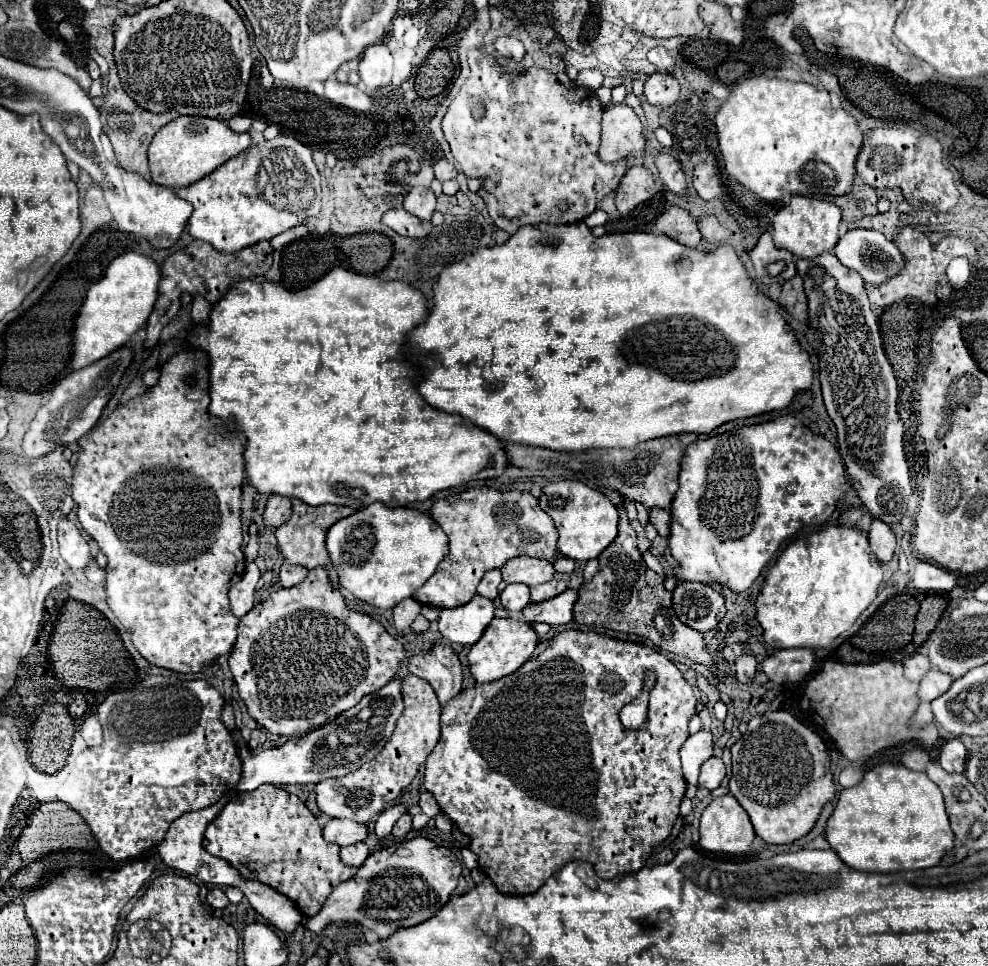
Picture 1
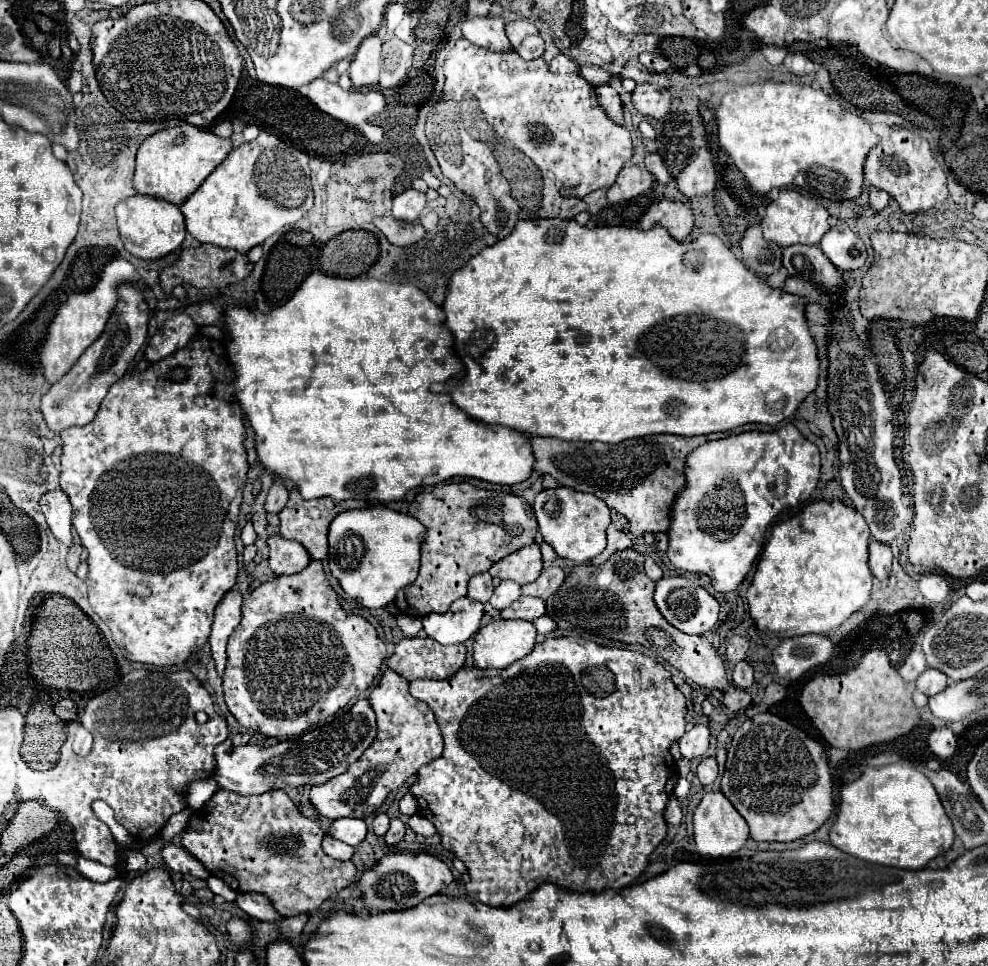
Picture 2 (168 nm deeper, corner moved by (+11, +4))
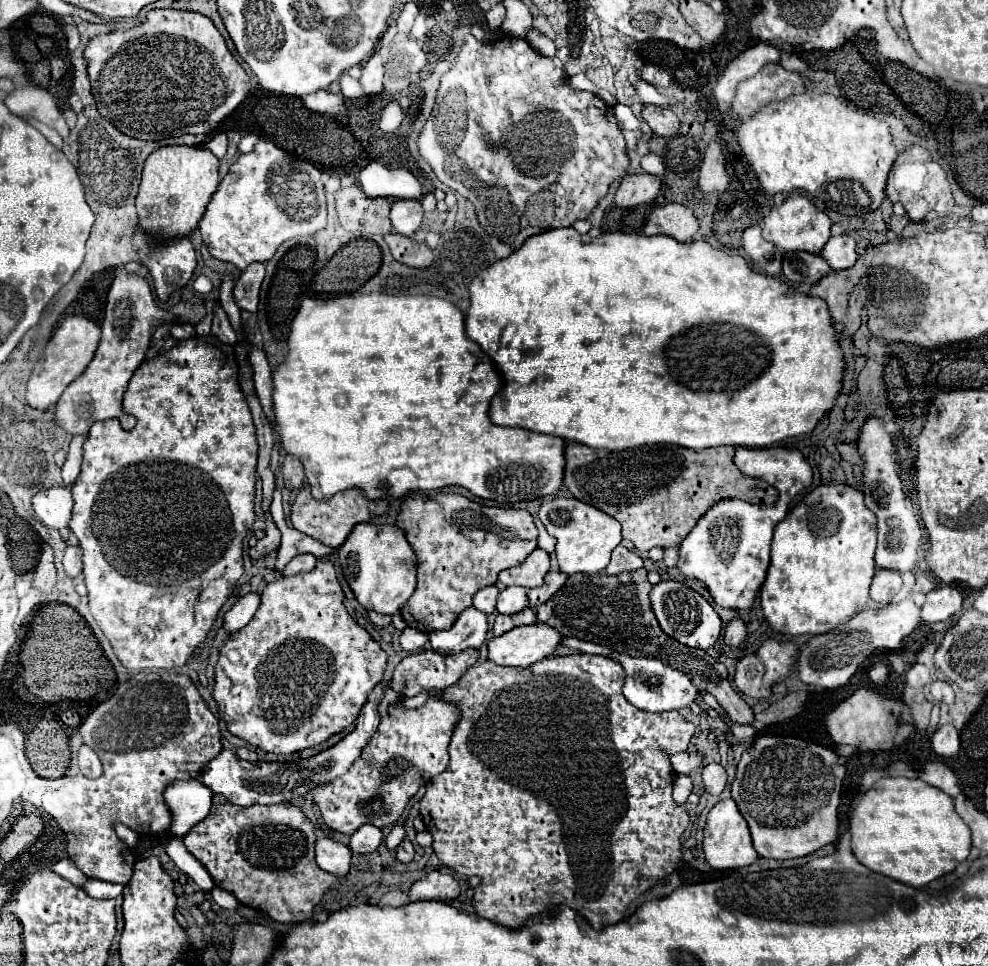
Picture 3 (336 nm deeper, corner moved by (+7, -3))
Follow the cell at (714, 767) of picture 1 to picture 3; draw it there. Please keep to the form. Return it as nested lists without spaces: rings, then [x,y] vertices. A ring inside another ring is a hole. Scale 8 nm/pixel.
[[[709,763],[703,767],[703,785],[705,791],[711,795],[719,795],[725,789],[727,773],[719,763]]]

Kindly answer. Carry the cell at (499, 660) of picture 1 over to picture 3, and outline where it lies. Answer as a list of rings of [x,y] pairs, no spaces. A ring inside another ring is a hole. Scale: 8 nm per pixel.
[[[535,623],[527,627],[515,627],[499,637],[489,639],[487,659],[497,665],[529,667],[551,655],[559,643],[561,633],[549,625]]]

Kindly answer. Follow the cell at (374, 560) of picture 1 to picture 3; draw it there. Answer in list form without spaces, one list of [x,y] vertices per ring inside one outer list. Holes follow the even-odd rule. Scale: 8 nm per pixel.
[[[359,523],[353,527],[345,543],[339,549],[331,551],[331,555],[337,557],[343,577],[347,579],[361,607],[385,615],[395,615],[413,595],[417,579],[417,559],[413,547],[407,541],[407,535],[403,533],[405,531],[397,525]]]

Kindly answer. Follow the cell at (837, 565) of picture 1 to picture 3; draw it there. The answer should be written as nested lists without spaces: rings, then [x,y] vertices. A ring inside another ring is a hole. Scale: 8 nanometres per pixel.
[[[841,483],[815,487],[775,527],[771,543],[771,565],[759,593],[765,621],[785,637],[823,635],[837,625],[847,623],[869,603],[869,587],[875,575],[875,543],[877,519],[865,507],[861,491]]]

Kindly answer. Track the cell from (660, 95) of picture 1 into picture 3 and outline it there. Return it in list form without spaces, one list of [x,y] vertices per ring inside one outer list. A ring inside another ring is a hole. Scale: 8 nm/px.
[[[645,105],[643,107],[643,119],[645,123],[653,129],[653,133],[661,137],[669,137],[679,129],[679,119],[677,115],[661,105]]]

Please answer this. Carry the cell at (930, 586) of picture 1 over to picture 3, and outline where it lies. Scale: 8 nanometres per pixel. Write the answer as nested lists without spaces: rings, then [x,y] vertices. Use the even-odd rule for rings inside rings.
[[[939,585],[925,595],[921,617],[925,621],[945,621],[961,609],[963,595],[951,585]]]

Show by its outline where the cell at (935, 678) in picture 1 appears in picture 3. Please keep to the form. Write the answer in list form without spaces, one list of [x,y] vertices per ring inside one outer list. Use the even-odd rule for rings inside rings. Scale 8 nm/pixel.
[[[935,681],[935,683],[931,683],[931,695],[933,695],[933,699],[937,703],[947,703],[947,705],[953,703],[953,697],[955,697],[953,687],[947,681]]]

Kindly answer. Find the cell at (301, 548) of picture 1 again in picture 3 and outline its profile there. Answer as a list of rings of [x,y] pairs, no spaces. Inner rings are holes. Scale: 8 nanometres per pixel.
[[[303,487],[291,505],[291,525],[299,533],[313,537],[327,547],[339,547],[345,541],[345,537],[351,533],[353,525],[383,515],[387,511],[385,503],[387,501],[369,501],[359,491],[345,491],[341,497],[333,497],[329,503],[325,503],[325,501],[315,501],[309,493],[309,487]]]

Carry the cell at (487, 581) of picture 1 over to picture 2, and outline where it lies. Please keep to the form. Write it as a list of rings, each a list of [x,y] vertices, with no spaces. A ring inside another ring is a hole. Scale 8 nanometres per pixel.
[[[489,572],[477,574],[477,576],[473,576],[469,580],[469,594],[467,596],[471,600],[477,600],[477,602],[485,604],[485,602],[489,602],[491,594],[493,594],[493,582],[491,582],[491,574]]]

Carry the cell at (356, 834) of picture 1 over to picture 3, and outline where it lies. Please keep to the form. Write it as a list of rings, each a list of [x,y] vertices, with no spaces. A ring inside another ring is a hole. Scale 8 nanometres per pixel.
[[[361,825],[351,837],[349,837],[349,849],[353,853],[373,853],[383,841],[381,829],[373,825]]]

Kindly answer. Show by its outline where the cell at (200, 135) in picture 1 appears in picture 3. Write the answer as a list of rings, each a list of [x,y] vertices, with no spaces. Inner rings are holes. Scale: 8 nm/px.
[[[167,145],[155,149],[145,161],[137,193],[139,225],[161,239],[189,235],[203,217],[217,185],[219,159],[209,149],[197,145]]]

